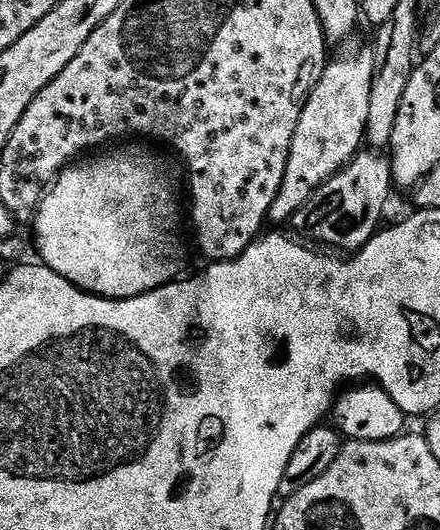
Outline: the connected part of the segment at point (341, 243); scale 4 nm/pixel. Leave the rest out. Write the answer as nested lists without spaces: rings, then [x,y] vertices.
[[[378,150],[359,151],[335,176],[328,177],[316,189],[310,201],[294,215],[293,227],[298,227],[307,236],[307,241],[315,240],[310,241],[315,245],[331,244],[334,247],[331,249],[339,253],[353,254],[362,249],[374,233],[379,231],[386,203],[390,200],[390,188],[394,187],[389,155]]]

